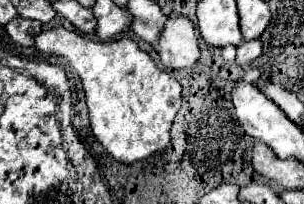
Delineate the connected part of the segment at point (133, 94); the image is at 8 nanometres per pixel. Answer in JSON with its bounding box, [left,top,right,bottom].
[35,27,181,163]

